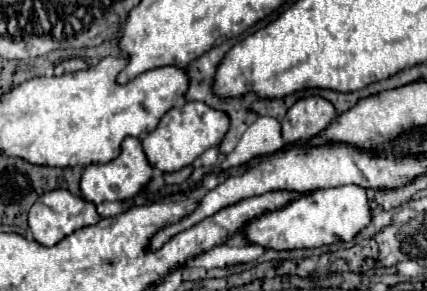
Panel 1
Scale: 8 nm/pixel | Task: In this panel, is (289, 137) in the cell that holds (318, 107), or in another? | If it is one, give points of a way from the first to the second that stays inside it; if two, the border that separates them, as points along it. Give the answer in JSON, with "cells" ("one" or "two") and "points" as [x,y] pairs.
{"cells":"one","points":[[311,130]]}

